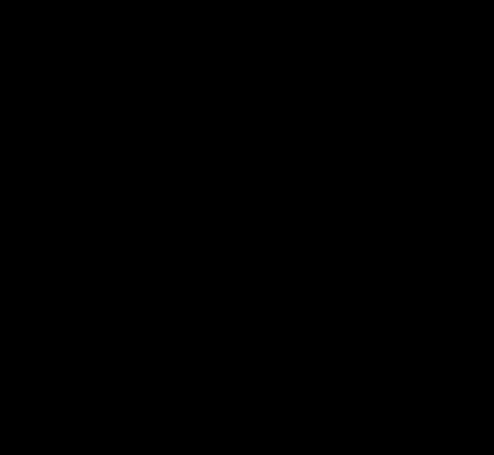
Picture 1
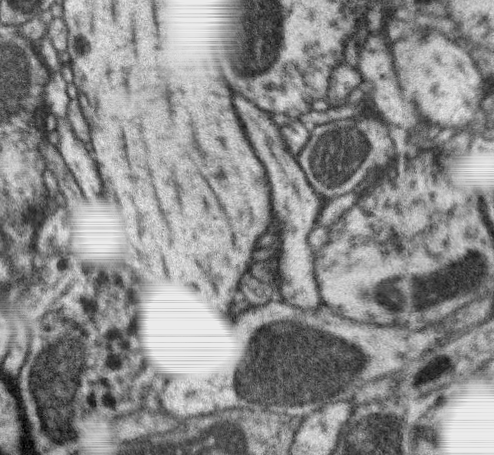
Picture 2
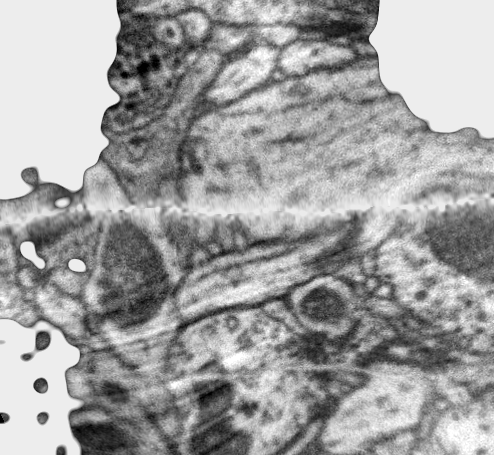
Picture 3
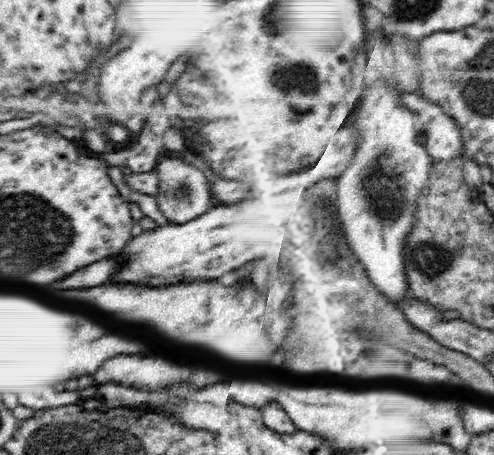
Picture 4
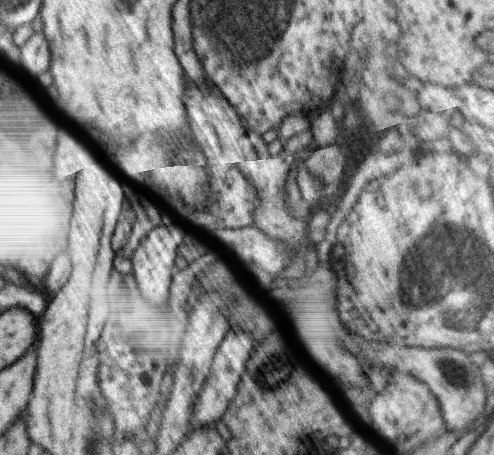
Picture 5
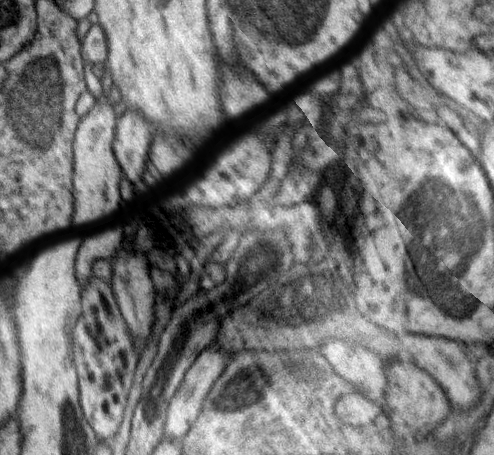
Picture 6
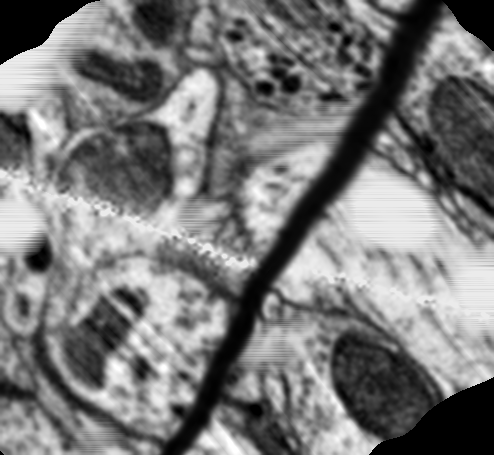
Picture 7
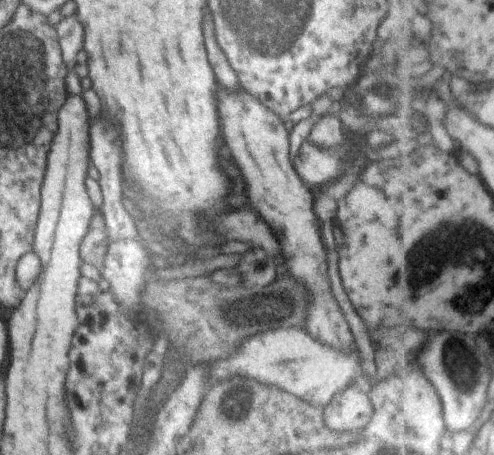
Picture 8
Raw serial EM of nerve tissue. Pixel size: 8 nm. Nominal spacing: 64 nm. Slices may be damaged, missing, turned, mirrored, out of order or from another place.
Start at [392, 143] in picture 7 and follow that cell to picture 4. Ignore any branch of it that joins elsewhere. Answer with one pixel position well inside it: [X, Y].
[158, 372]

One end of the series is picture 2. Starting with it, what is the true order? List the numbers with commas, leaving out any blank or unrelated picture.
2, 7, 3, 4, 8, 5, 6

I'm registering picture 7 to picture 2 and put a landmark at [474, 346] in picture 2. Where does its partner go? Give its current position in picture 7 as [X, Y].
[28, 297]

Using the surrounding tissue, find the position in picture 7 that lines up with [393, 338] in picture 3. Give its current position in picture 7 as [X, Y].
[255, 408]

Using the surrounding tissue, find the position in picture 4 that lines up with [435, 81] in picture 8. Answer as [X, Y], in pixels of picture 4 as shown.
[114, 79]

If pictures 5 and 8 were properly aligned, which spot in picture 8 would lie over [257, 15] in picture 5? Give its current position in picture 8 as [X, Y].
[279, 9]

